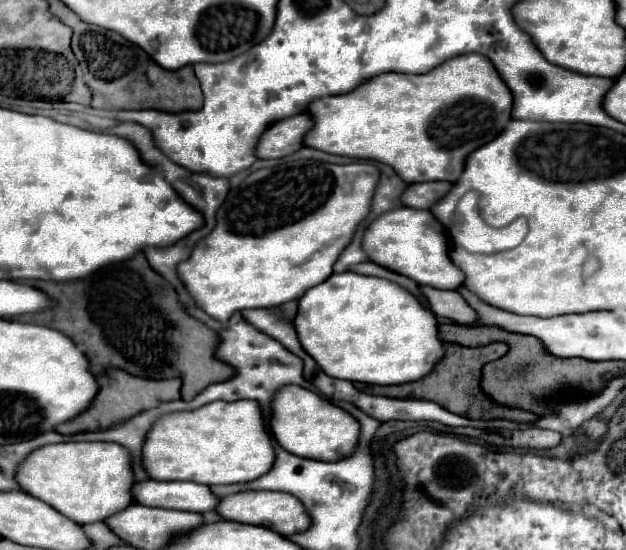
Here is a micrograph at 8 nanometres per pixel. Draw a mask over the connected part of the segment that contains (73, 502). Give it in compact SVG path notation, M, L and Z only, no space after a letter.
M64 442L64 444L50 444L34 450L18 468L18 484L24 492L32 494L34 498L50 504L60 514L68 516L76 524L94 524L104 522L106 518L122 512L134 502L130 488L134 488L134 472L130 466L130 452L118 444L110 442Z

